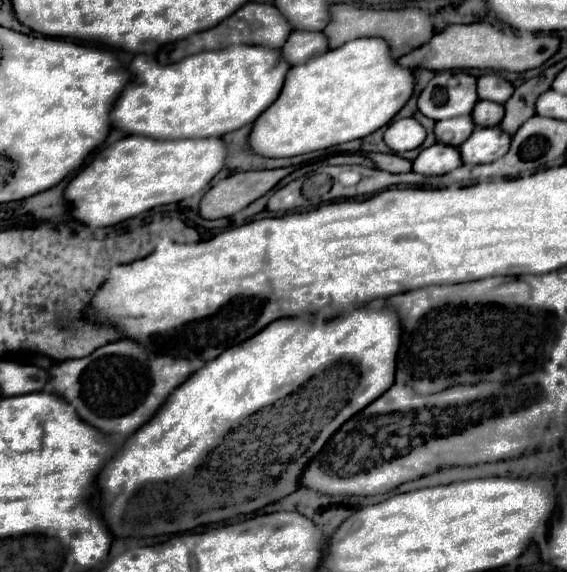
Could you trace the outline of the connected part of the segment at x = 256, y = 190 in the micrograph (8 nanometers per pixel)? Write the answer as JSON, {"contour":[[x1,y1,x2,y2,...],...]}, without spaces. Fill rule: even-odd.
{"contour":[[292,167,272,169,272,171,246,171,234,173,220,183,216,183,200,201,200,215,204,219,232,217,234,213,248,207,252,201,266,195,276,187,286,175,292,173]]}

